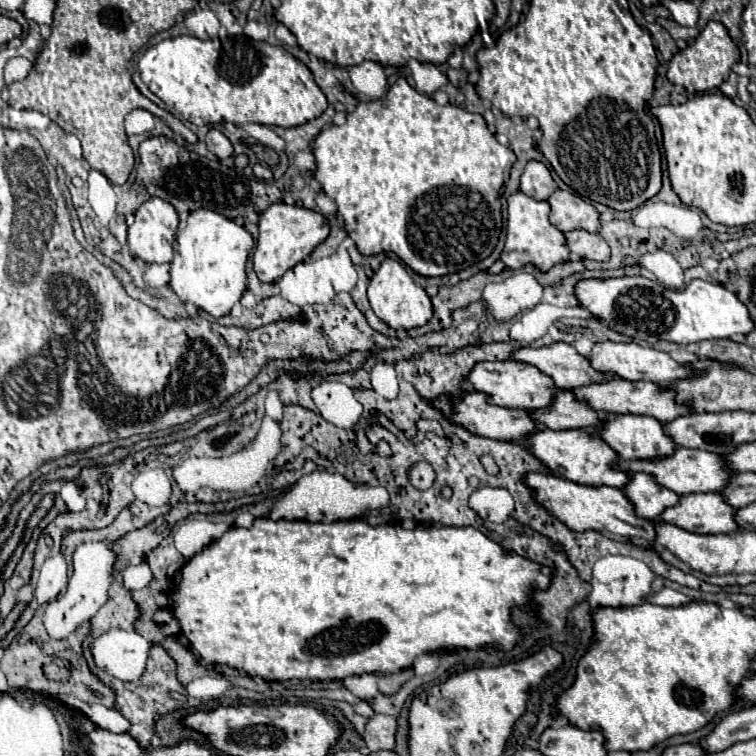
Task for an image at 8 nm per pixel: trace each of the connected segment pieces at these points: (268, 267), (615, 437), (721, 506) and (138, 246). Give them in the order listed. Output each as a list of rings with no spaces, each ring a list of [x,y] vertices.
[[[274,203],[264,213],[260,213],[258,221],[258,241],[252,257],[252,269],[264,283],[276,283],[280,277],[292,269],[296,263],[304,261],[316,245],[320,245],[330,233],[328,221],[310,209],[286,205],[286,203]]]
[[[616,415],[606,417],[606,427],[598,431],[614,451],[626,461],[664,459],[674,455],[678,445],[666,435],[664,425],[654,417]]]
[[[706,493],[706,495],[688,495],[680,497],[680,503],[668,507],[660,519],[682,527],[692,533],[734,533],[738,523],[734,521],[736,507],[728,505],[724,495]]]
[[[152,197],[138,207],[134,217],[134,223],[128,227],[128,247],[132,255],[142,259],[144,263],[170,263],[174,233],[178,227],[178,215],[174,207],[170,207],[170,203],[166,203],[164,199]]]

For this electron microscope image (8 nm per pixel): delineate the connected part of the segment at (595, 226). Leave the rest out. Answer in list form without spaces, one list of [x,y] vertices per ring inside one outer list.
[[[558,189],[550,195],[548,203],[552,207],[550,223],[558,227],[562,233],[568,233],[574,229],[596,233],[600,229],[598,211],[594,209],[594,205],[586,203],[582,197]]]

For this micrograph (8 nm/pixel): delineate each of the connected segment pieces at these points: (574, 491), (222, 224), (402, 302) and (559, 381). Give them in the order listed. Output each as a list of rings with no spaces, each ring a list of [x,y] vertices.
[[[534,473],[526,477],[526,483],[538,491],[538,503],[546,507],[552,515],[558,515],[572,531],[600,531],[612,533],[630,541],[652,543],[656,539],[656,529],[652,519],[642,519],[636,515],[632,501],[626,497],[622,489],[616,487],[582,487],[580,483],[570,483],[568,479],[556,475]]]
[[[194,211],[176,233],[176,253],[170,263],[170,287],[186,305],[192,303],[212,317],[222,317],[246,291],[246,261],[254,247],[252,235],[216,211]]]
[[[386,259],[380,269],[370,279],[368,287],[368,299],[370,305],[380,321],[384,321],[390,329],[396,331],[408,331],[414,327],[422,327],[432,319],[432,301],[426,295],[426,291],[412,281],[408,271],[394,259]]]
[[[554,343],[548,347],[532,349],[522,347],[518,355],[514,355],[516,361],[530,363],[538,367],[540,371],[546,371],[556,383],[558,389],[578,389],[592,383],[604,383],[610,381],[612,375],[596,371],[590,365],[590,359],[580,355],[572,345],[568,343]]]

